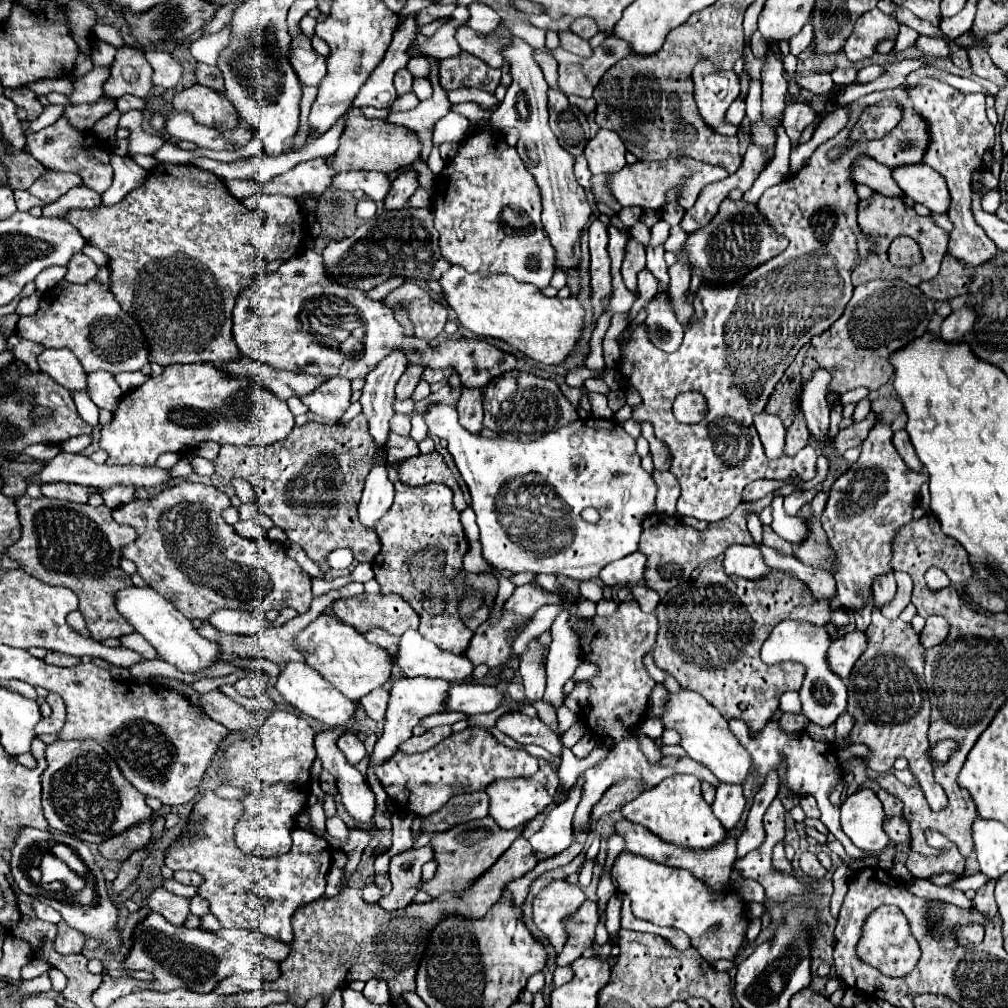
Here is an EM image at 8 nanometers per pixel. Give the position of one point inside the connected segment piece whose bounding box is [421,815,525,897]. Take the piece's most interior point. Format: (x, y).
(464, 852)

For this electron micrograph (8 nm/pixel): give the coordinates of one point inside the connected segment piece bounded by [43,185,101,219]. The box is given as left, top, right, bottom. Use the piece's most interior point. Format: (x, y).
(81, 197)

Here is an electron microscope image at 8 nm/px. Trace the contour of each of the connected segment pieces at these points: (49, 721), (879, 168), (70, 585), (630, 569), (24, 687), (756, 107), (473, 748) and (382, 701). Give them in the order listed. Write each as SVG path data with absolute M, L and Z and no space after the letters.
M49 693L45 697L47 703L51 703L51 715L49 717L43 717L39 721L39 735L43 733L59 733L61 727L65 725L65 705L63 705L63 699L55 693Z
M859 155L851 165L851 177L853 177L853 181L871 187L877 193L883 193L889 197L893 197L893 195L901 197L903 195L903 191L899 189L899 185L891 177L891 169L873 161L873 157Z
M29 495L17 497L15 503L17 503L19 515L21 515L23 535L15 545L7 547L7 555L11 559L19 561L21 569L25 573L29 573L31 577L35 577L47 585L67 587L73 593L77 593L79 611L85 617L91 639L103 641L107 637L123 637L127 633L133 633L133 627L127 621L123 621L123 617L119 615L119 611L113 605L113 591L131 585L129 575L125 571L121 571L121 567L119 567L119 559L121 559L121 547L135 541L135 537L137 537L135 529L115 523L111 517L111 509L107 505L91 507L87 503L81 505L81 503L71 503L71 501L47 499L47 497L31 499Z
M636 551L619 561L613 561L611 565L605 565L601 569L599 577L609 587L613 587L617 583L625 583L625 587L631 587L631 585L637 585L643 581L645 563L647 563L647 557L643 557L643 553Z
M12 679L9 681L9 686L27 698L30 698L33 700L37 698L37 693L34 687L32 685L29 685L28 683L19 681L17 679Z
M751 79L749 95L747 95L746 98L746 116L749 117L749 121L751 121L751 123L755 123L755 121L759 121L761 118L761 94L761 81L759 79Z
M467 727L465 731L453 733L429 751L407 755L397 751L391 761L385 761L375 769L387 795L397 805L413 815L427 817L439 811L453 795L483 791L497 779L507 777L531 777L537 771L537 759L521 749L509 749L499 743L489 731L479 727Z
M373 689L373 691L367 693L367 697L363 697L359 703L363 705L365 713L367 713L373 721L383 721L383 719L385 719L387 701L389 701L389 693L387 693L385 689Z

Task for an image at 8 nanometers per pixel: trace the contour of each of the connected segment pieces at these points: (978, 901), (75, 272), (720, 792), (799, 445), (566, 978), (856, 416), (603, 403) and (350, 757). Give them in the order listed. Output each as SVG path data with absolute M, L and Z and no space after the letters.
M987 881L981 889L977 889L977 895L973 899L975 903L975 909L981 911L981 913L987 913L987 915L995 915L997 913L997 903L993 899L993 887L995 887L995 881Z
M77 253L75 257L71 257L71 261L69 261L69 265L67 265L67 275L65 275L65 279L67 279L69 283L87 283L89 279L95 277L97 269L99 269L99 267L97 267L87 255Z
M719 783L711 809L725 829L733 829L745 809L745 797L741 793L741 787Z
M795 417L793 425L787 429L785 437L785 455L793 457L797 451L801 451L807 445L809 433L805 433L805 421L801 417Z
M565 966L567 968L556 968L553 973L552 981L552 990L555 990L557 987L562 986L563 984L569 982L573 978L573 971L570 966Z
M865 397L865 399L861 399L861 401L857 403L857 407L855 407L855 413L853 413L853 423L863 421L863 419L869 415L869 411L871 411L871 403L869 403L869 399Z
M589 392L588 394L589 403L591 403L591 413L593 417L599 417L599 419L611 419L613 411L609 409L607 395Z
M355 731L343 733L337 741L337 747L345 753L345 757L351 765L357 765L365 757L365 745L363 745L363 741L359 739L359 735Z

